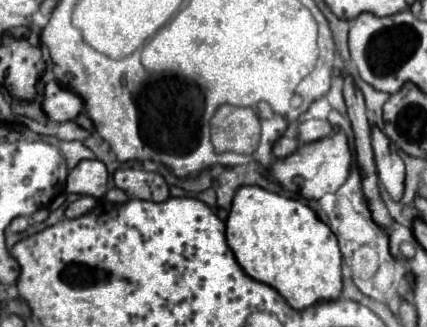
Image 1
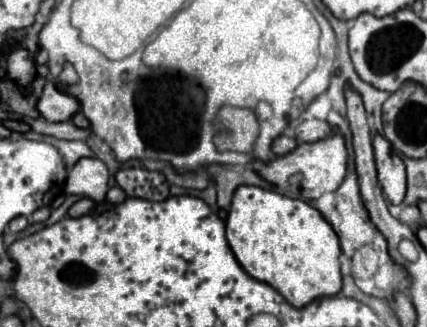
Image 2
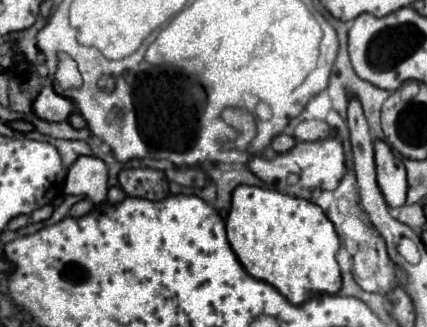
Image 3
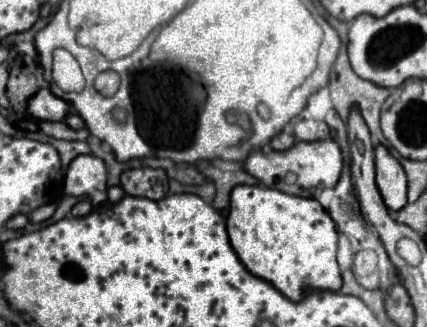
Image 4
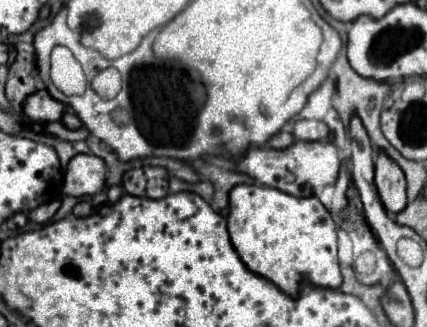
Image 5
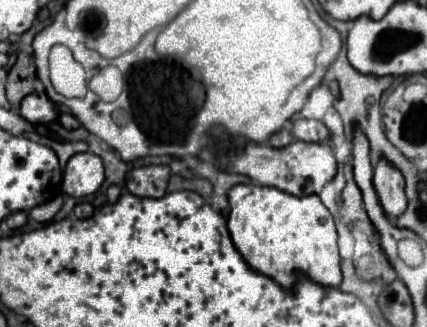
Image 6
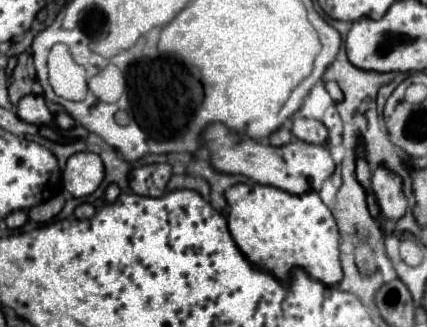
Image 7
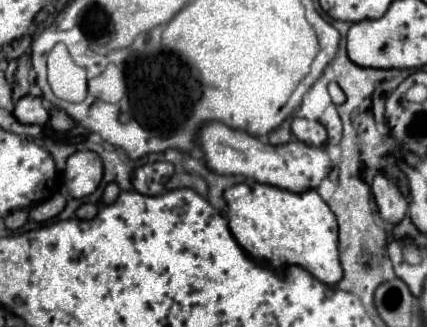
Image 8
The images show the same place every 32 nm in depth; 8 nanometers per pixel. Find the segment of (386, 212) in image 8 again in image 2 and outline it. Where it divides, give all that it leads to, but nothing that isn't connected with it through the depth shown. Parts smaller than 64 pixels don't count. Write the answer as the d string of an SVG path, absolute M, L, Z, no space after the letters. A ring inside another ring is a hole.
M380 134L374 136L374 156L382 192L386 194L388 202L402 204L406 194L406 170L402 158L396 156L392 144L388 144L388 140L384 140Z

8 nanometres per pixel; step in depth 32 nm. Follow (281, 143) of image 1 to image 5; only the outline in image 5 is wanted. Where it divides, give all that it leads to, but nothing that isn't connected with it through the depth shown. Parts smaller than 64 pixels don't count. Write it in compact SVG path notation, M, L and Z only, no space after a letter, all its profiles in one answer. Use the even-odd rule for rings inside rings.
M282 130L282 132L278 132L278 134L274 134L270 140L268 140L268 146L270 148L288 148L290 144L294 142L294 138L292 138L292 134L288 134L286 130Z

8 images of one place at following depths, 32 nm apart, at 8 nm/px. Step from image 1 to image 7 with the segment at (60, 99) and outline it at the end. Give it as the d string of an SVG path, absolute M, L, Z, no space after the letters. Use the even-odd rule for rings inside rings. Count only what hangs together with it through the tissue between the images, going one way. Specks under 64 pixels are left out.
M28 94L18 102L16 114L20 120L28 124L50 124L52 122L52 112L44 104L44 96L34 96Z

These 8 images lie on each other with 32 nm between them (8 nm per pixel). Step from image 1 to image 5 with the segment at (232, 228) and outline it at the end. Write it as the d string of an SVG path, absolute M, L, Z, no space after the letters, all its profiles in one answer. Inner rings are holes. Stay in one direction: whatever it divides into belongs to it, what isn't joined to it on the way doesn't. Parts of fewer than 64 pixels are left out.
M240 184L230 190L229 208L230 240L252 272L272 280L288 296L296 296L304 282L322 288L338 288L342 284L336 224L316 196L296 198L268 186Z

